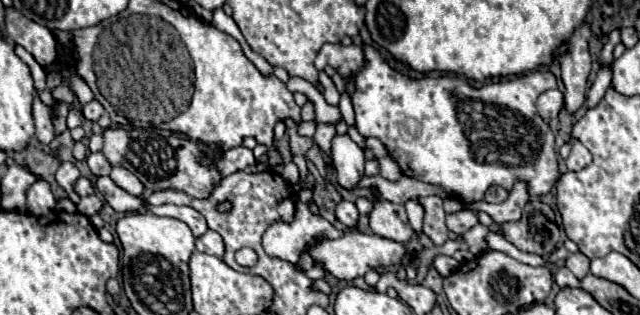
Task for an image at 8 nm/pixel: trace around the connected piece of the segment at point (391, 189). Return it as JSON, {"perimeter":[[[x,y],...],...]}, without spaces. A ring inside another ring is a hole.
{"perimeter":[[[363,175],[357,185],[365,187],[365,189],[377,189],[383,199],[393,201],[393,203],[405,203],[409,199],[419,199],[419,197],[427,197],[427,195],[447,197],[441,187],[411,179],[411,177],[401,177],[399,181],[389,181],[381,175],[375,175],[375,177]]]}

